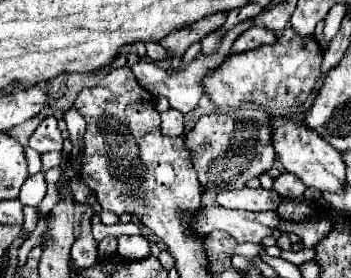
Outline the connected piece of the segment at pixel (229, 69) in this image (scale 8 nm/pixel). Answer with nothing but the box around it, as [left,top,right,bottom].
[201,29,323,111]

